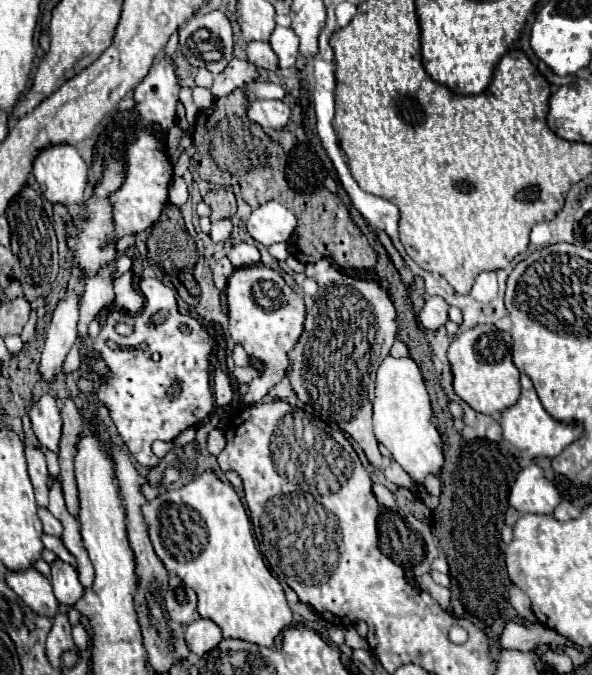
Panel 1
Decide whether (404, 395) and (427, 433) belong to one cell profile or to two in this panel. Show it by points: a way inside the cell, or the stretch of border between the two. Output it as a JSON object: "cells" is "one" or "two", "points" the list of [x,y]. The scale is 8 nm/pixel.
{"cells":"one","points":[[411,417]]}

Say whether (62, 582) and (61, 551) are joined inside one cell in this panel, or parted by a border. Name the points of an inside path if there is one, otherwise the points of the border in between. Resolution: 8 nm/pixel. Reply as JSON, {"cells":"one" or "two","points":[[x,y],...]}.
{"cells":"two","points":[[59,558],[63,560],[63,562],[68,562],[69,564],[71,564],[71,566],[74,566],[76,569],[78,569]]}

